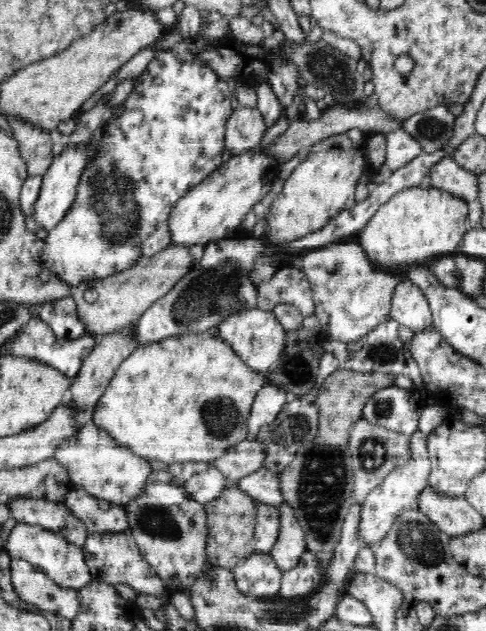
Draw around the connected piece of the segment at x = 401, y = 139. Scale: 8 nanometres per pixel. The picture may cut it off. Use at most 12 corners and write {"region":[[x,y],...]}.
{"region":[[404,129],[391,130],[384,163],[397,171],[423,155],[421,144]]}

